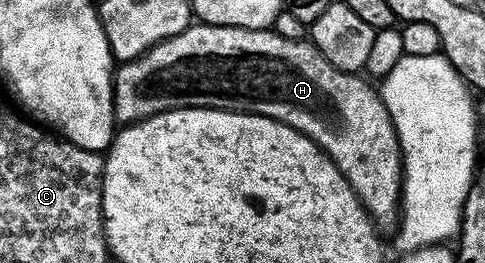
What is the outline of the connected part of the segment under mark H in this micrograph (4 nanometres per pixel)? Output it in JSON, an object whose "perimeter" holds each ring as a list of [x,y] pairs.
{"perimeter":[[[192,24],[184,32],[172,36],[163,42],[157,42],[153,48],[142,54],[141,57],[131,62],[123,63],[114,76],[114,113],[115,119],[122,124],[140,122],[152,115],[162,114],[165,110],[185,110],[187,108],[201,108],[204,110],[235,110],[237,114],[259,114],[265,118],[271,118],[282,122],[285,126],[292,127],[296,132],[308,136],[320,147],[326,155],[336,164],[336,168],[346,177],[348,184],[356,192],[356,196],[362,201],[362,207],[366,213],[374,219],[379,227],[390,226],[399,221],[400,203],[402,201],[402,151],[398,148],[398,137],[394,132],[394,125],[390,122],[390,113],[386,111],[382,103],[382,95],[377,89],[369,86],[371,83],[365,77],[358,74],[346,74],[338,70],[329,62],[318,49],[309,41],[296,42],[288,40],[284,36],[269,30],[244,30],[235,26],[207,26],[205,24]]]}

